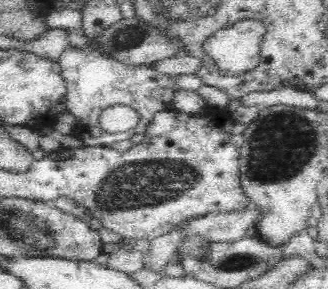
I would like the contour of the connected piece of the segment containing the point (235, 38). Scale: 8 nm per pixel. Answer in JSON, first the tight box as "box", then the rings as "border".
{"box":[204,22,264,75],"border":[[[243,22],[228,29],[220,31],[213,39],[207,41],[204,47],[207,56],[215,58],[215,64],[219,65],[219,70],[227,75],[242,75],[243,72],[249,72],[258,67],[260,63],[260,41],[264,35],[264,28],[261,24],[255,22]]]}

